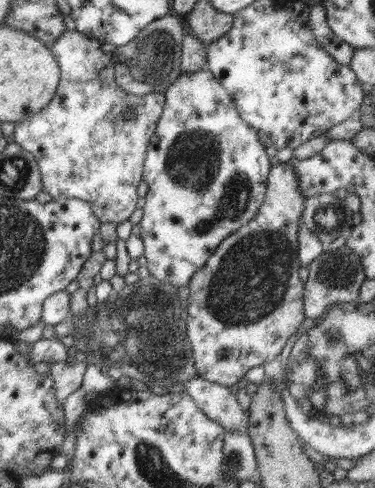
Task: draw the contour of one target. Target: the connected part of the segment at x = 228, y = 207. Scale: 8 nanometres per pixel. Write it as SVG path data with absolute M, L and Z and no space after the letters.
M206 69L182 73L164 95L163 115L146 149L143 180L149 191L140 203L143 216L139 227L144 243L143 257L147 259L150 275L179 288L188 285L190 277L203 267L226 236L257 215L265 198L272 165L257 133L243 122L231 97Z

